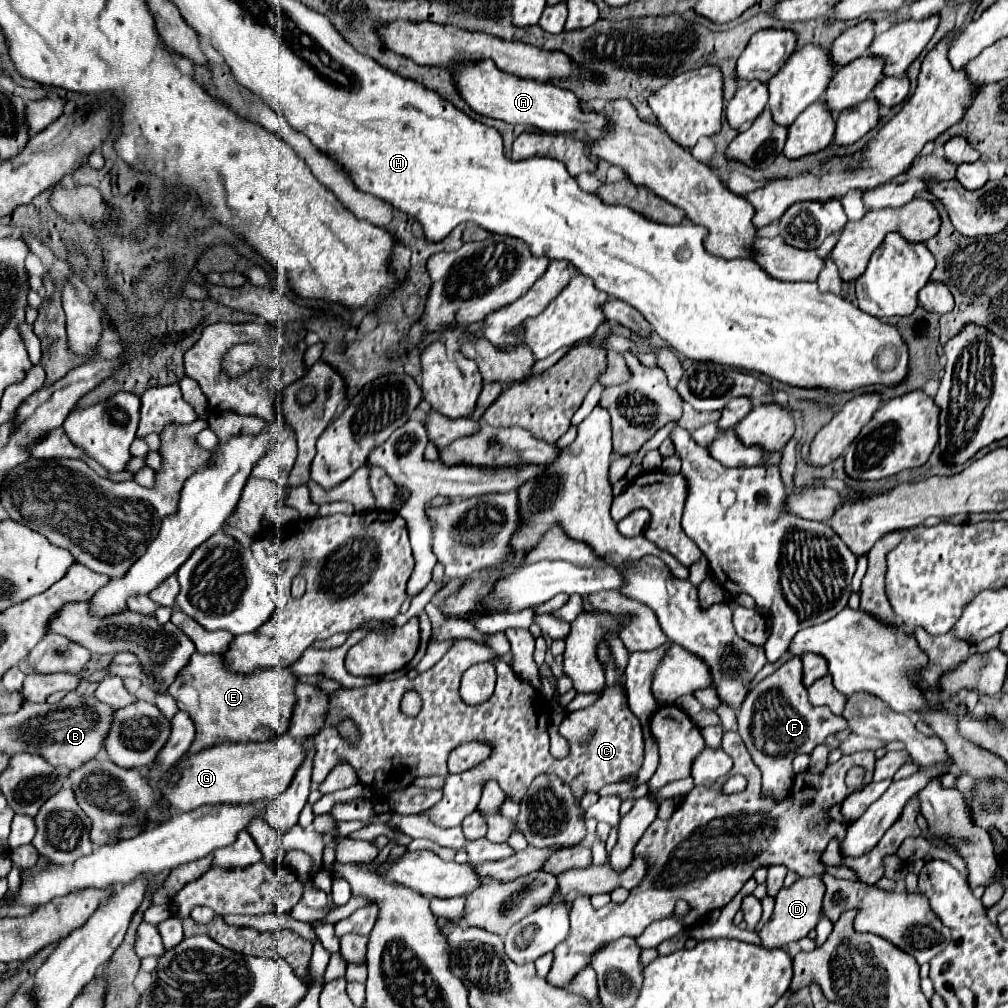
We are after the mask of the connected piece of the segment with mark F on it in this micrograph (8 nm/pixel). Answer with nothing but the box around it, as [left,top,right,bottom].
[738,658,848,798]

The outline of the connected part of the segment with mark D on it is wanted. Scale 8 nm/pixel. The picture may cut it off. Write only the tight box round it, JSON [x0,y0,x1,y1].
[758,876,824,948]

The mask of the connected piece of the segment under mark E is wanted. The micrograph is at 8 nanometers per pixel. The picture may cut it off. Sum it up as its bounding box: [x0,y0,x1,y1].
[166,652,296,754]

